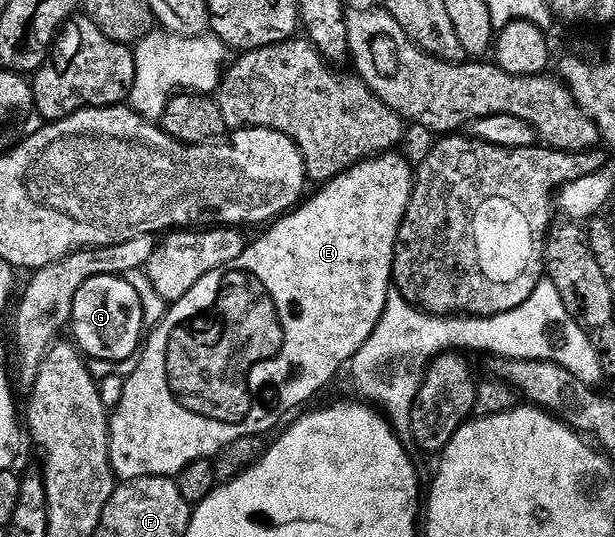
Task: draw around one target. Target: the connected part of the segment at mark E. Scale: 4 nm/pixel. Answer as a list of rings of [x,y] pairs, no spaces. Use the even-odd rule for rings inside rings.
[[[386,152],[376,158],[369,158],[358,166],[352,166],[350,170],[344,170],[338,178],[324,183],[314,198],[306,197],[296,208],[276,219],[258,242],[250,241],[239,260],[231,260],[220,277],[218,272],[207,272],[207,276],[203,276],[203,280],[199,280],[199,284],[195,284],[187,296],[168,307],[165,318],[148,335],[136,359],[138,362],[133,375],[125,378],[122,402],[112,411],[109,420],[109,451],[113,473],[118,479],[130,482],[146,476],[176,476],[183,468],[187,468],[187,464],[197,462],[200,458],[212,459],[223,448],[227,448],[227,444],[235,444],[235,440],[243,436],[268,435],[268,430],[275,429],[296,406],[311,401],[341,369],[344,371],[350,365],[383,316],[393,286],[393,257],[397,237],[407,212],[407,204],[413,195],[415,181],[414,167],[409,167],[408,160],[397,153],[401,152]]]

